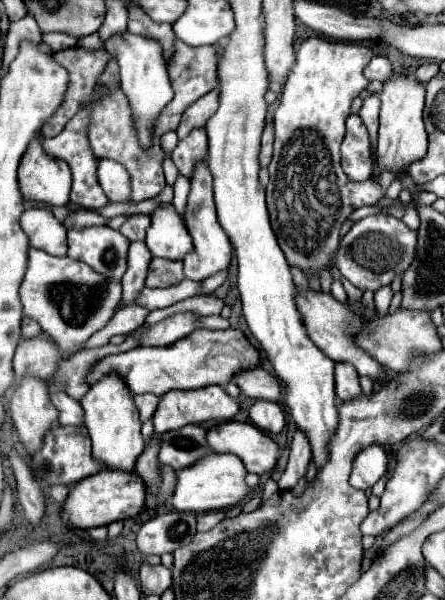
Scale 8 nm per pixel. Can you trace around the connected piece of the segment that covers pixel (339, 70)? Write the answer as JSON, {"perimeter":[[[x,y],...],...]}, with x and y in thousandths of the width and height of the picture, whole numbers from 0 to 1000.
{"perimeter":[[[697,60],[688,67],[679,67],[670,87],[665,87],[665,107],[661,113],[652,117],[647,123],[647,133],[643,133],[643,143],[634,150],[634,163],[629,163],[629,177],[620,180],[620,190],[616,190],[616,220],[620,220],[620,230],[616,230],[616,260],[611,260],[611,270],[607,270],[607,307],[598,313],[598,337],[602,337],[602,357],[607,357],[607,370],[611,370],[611,380],[625,393],[625,407],[647,433],[647,440],[656,443],[674,443],[679,450],[688,447],[701,447],[710,457],[719,457],[719,447],[742,447],[742,427],[760,417],[760,407],[764,407],[764,377],[778,370],[778,363],[809,343],[836,343],[840,337],[849,337],[858,327],[863,327],[863,313],[854,303],[845,300],[822,300],[822,303],[787,303],[764,277],[764,240],[769,240],[769,227],[773,227],[773,207],[778,207],[778,193],[787,193],[787,173],[791,167],[827,143],[827,133],[822,127],[813,123],[813,117],[827,110],[827,103],[836,100],[840,87],[827,80],[827,77],[813,77],[813,73],[791,72],[791,68],[764,68],[742,67],[742,63],[728,63],[728,60]]]}

